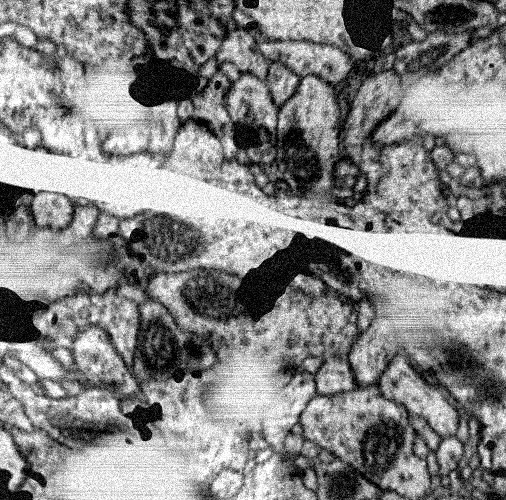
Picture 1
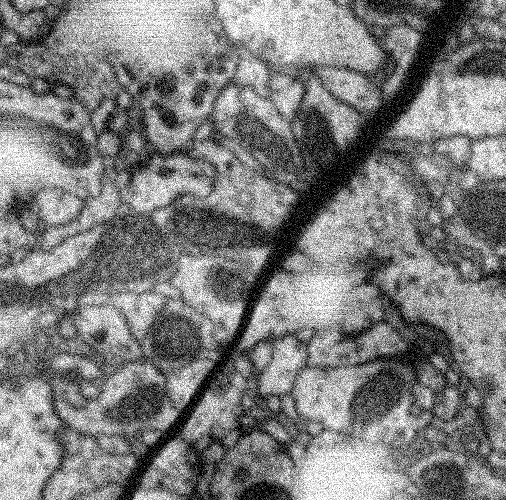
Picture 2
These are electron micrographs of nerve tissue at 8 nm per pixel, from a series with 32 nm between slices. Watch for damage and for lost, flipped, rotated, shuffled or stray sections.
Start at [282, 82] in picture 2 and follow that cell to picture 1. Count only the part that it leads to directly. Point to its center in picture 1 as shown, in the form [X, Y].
[283, 85]

